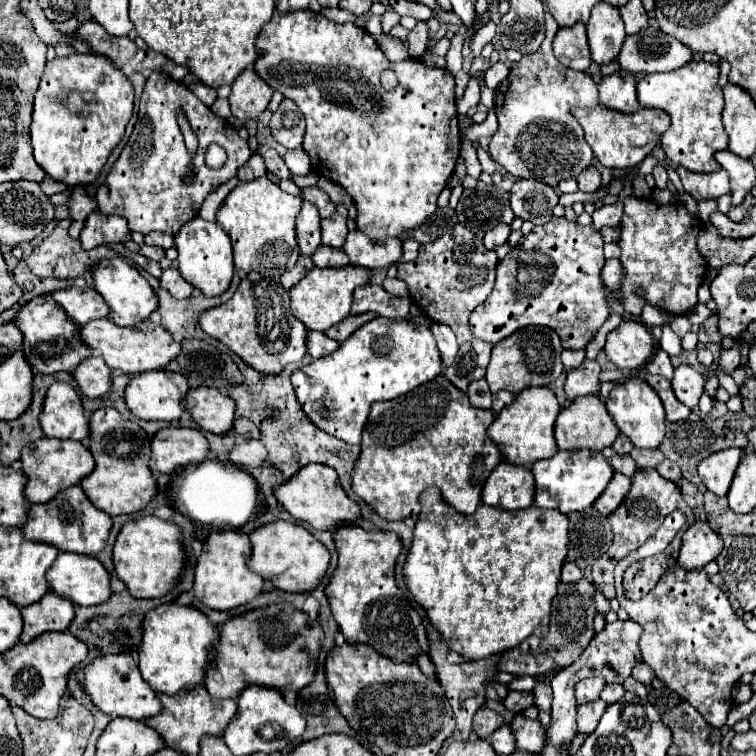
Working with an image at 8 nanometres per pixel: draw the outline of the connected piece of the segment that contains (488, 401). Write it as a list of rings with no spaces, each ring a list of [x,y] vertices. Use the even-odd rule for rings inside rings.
[[[484,379],[480,381],[472,381],[472,385],[466,391],[470,403],[478,409],[490,409],[492,407],[492,393],[488,389],[488,383]]]

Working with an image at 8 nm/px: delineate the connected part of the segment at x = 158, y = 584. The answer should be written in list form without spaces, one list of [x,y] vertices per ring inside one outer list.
[[[140,517],[122,527],[114,545],[114,569],[136,599],[154,599],[168,595],[178,583],[184,569],[182,531],[172,521],[158,517]]]

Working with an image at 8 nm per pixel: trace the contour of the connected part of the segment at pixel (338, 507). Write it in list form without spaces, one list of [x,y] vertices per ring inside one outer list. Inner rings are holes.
[[[310,463],[304,469],[300,469],[294,477],[290,477],[286,483],[278,485],[274,489],[274,495],[278,503],[284,505],[284,509],[298,521],[310,523],[318,531],[332,531],[336,533],[340,527],[356,525],[362,519],[360,507],[356,501],[352,501],[338,479],[338,473],[326,465]]]

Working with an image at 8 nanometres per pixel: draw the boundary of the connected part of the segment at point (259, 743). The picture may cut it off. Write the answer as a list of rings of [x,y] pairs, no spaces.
[[[248,685],[238,697],[238,711],[230,725],[226,727],[222,739],[234,755],[252,755],[252,753],[274,753],[292,745],[302,737],[306,729],[306,719],[298,713],[296,707],[288,705],[278,689],[266,689],[260,685]]]

